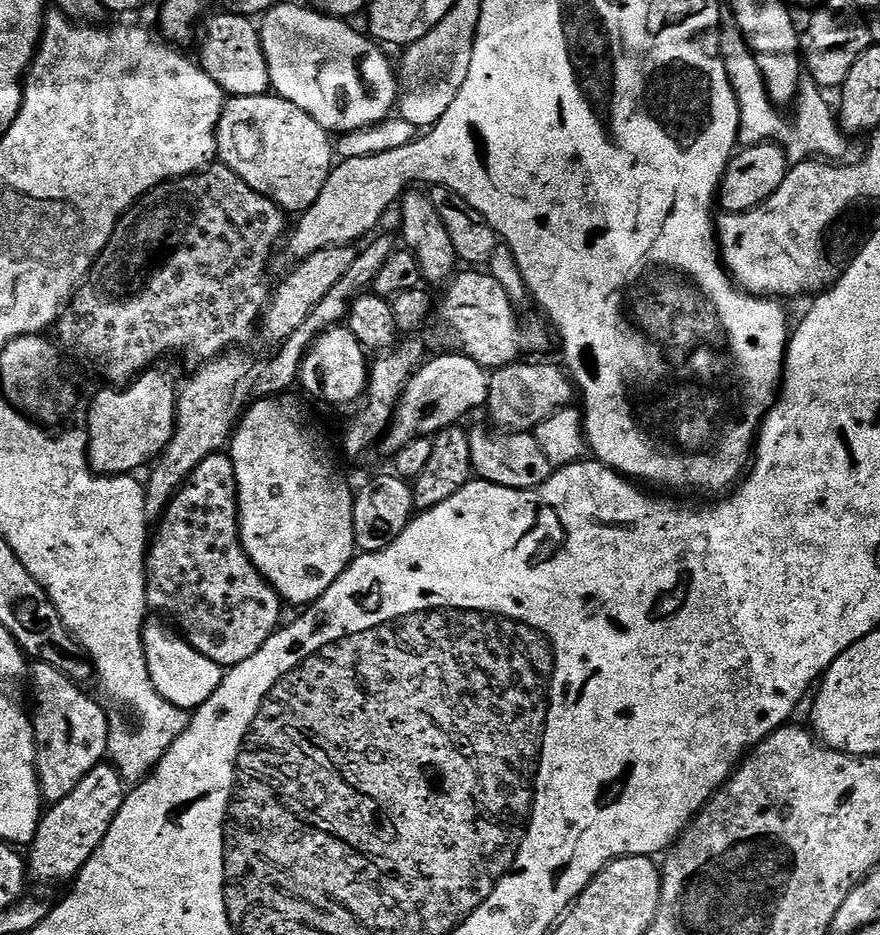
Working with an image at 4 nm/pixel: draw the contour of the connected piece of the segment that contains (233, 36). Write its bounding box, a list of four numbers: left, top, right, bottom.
[198,10,272,96]

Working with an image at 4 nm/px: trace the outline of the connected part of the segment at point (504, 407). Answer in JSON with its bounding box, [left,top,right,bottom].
[486,362,574,432]

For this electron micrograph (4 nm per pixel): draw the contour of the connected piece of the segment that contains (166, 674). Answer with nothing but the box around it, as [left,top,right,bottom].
[144,619,225,710]

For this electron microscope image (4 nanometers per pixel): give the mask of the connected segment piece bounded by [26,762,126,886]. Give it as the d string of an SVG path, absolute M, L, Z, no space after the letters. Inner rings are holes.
M102 762L62 798L41 815L36 836L26 852L26 868L40 886L53 886L75 881L77 874L90 862L94 850L102 846L106 830L118 818L126 795L126 781L111 763ZM49 811L49 812L48 812ZM29 851L29 852L28 852ZM68 880L68 881L67 881Z

